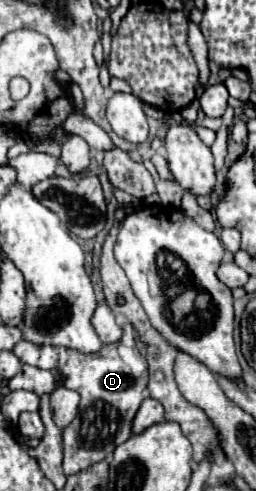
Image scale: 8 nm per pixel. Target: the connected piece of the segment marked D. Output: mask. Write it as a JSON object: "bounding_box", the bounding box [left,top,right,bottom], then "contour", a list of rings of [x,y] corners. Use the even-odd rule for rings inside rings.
{"bounding_box":[58,323,148,473],"contour":[[[124,323],[124,335],[118,343],[106,345],[100,353],[82,355],[78,351],[60,347],[58,371],[62,385],[80,393],[80,407],[76,419],[62,429],[64,447],[64,473],[78,473],[98,461],[104,461],[116,449],[116,441],[128,441],[132,437],[132,421],[142,403],[142,391],[148,385],[148,363],[140,355],[134,329]],[[120,433],[120,437],[118,437]]]}

